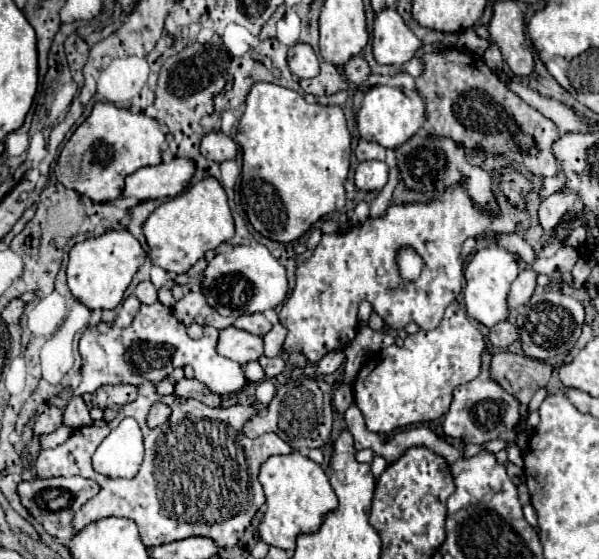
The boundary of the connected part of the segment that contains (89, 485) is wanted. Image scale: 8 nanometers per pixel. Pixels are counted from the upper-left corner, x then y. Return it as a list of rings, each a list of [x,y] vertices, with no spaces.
[[[72,475],[72,477],[50,477],[50,479],[32,479],[32,481],[20,481],[18,483],[18,495],[22,505],[28,509],[28,513],[46,529],[48,535],[54,539],[66,543],[74,535],[72,529],[72,517],[76,511],[96,493],[100,491],[100,485],[92,479]]]

